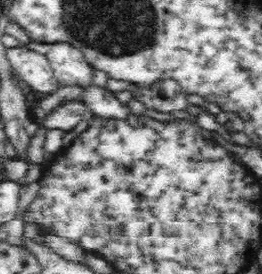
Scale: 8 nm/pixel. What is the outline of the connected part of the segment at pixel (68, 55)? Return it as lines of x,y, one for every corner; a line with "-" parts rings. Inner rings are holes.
30,41
28,48
45,55
52,66
54,76
62,86
78,86
82,93
94,86
94,67
82,55
77,47
69,43
54,43
46,46
43,43

